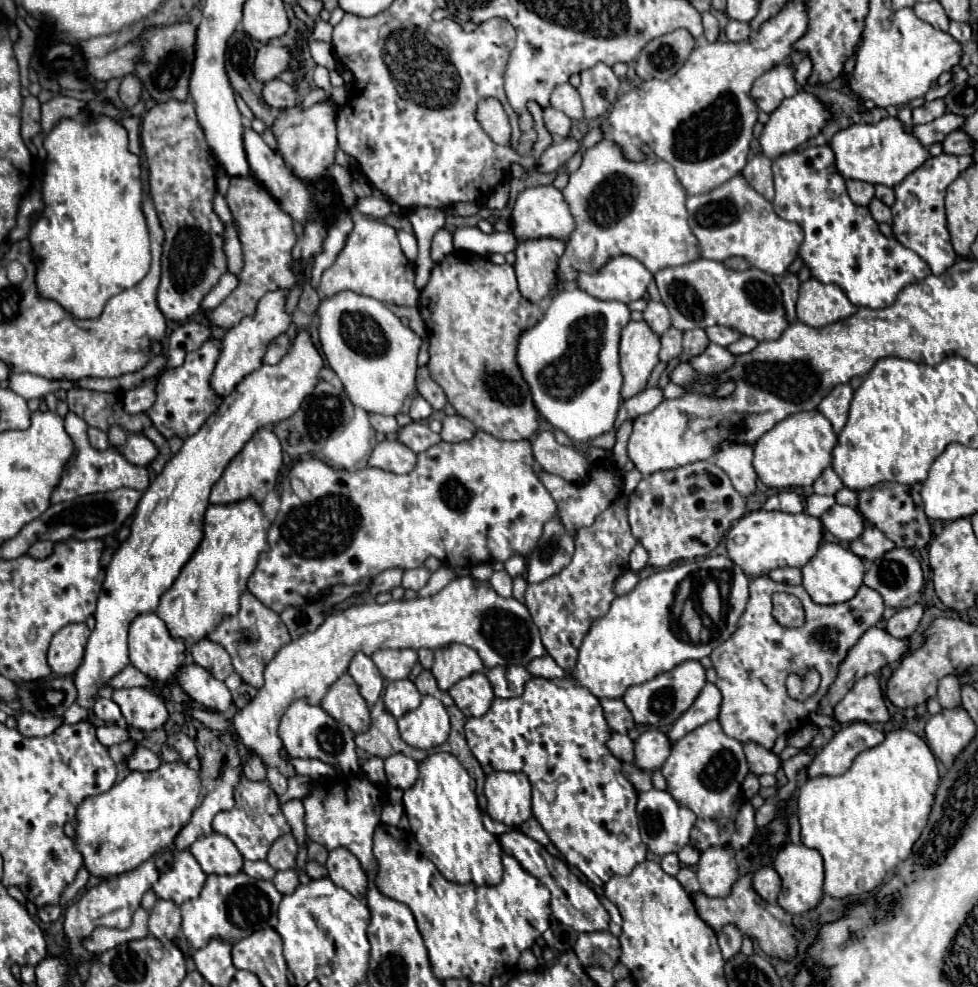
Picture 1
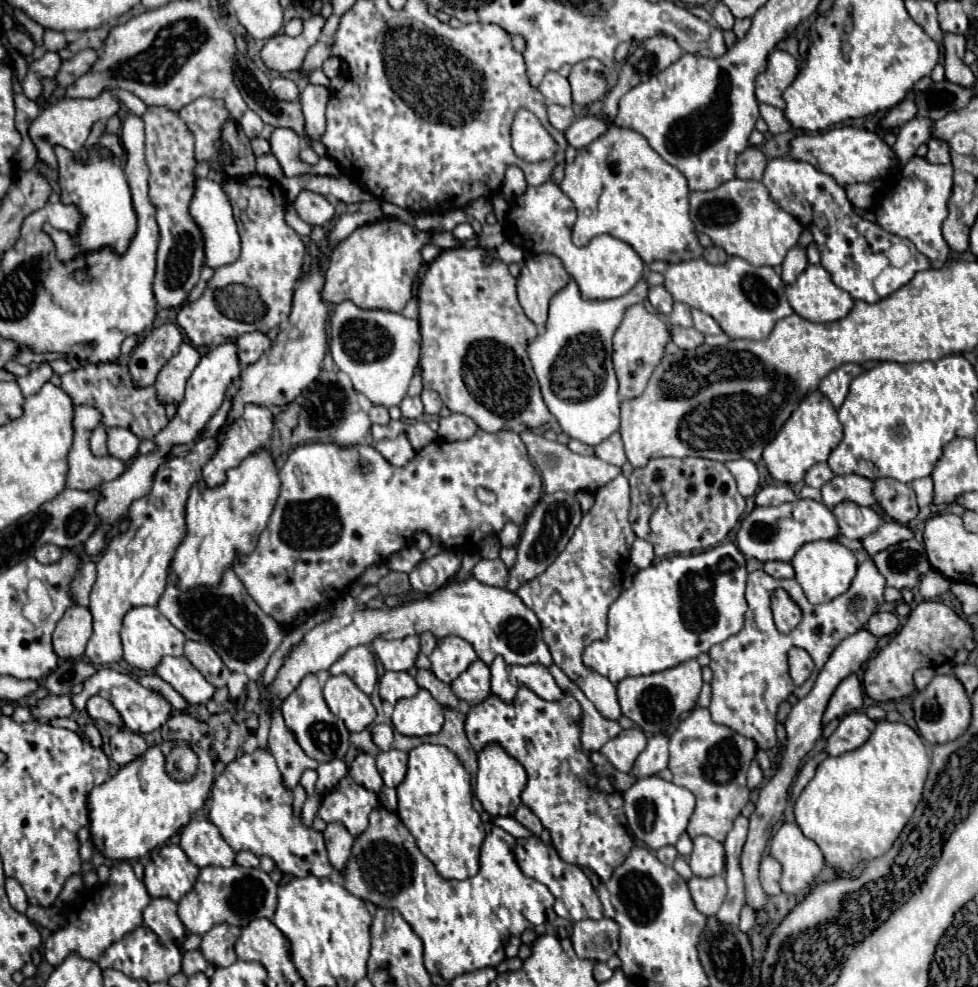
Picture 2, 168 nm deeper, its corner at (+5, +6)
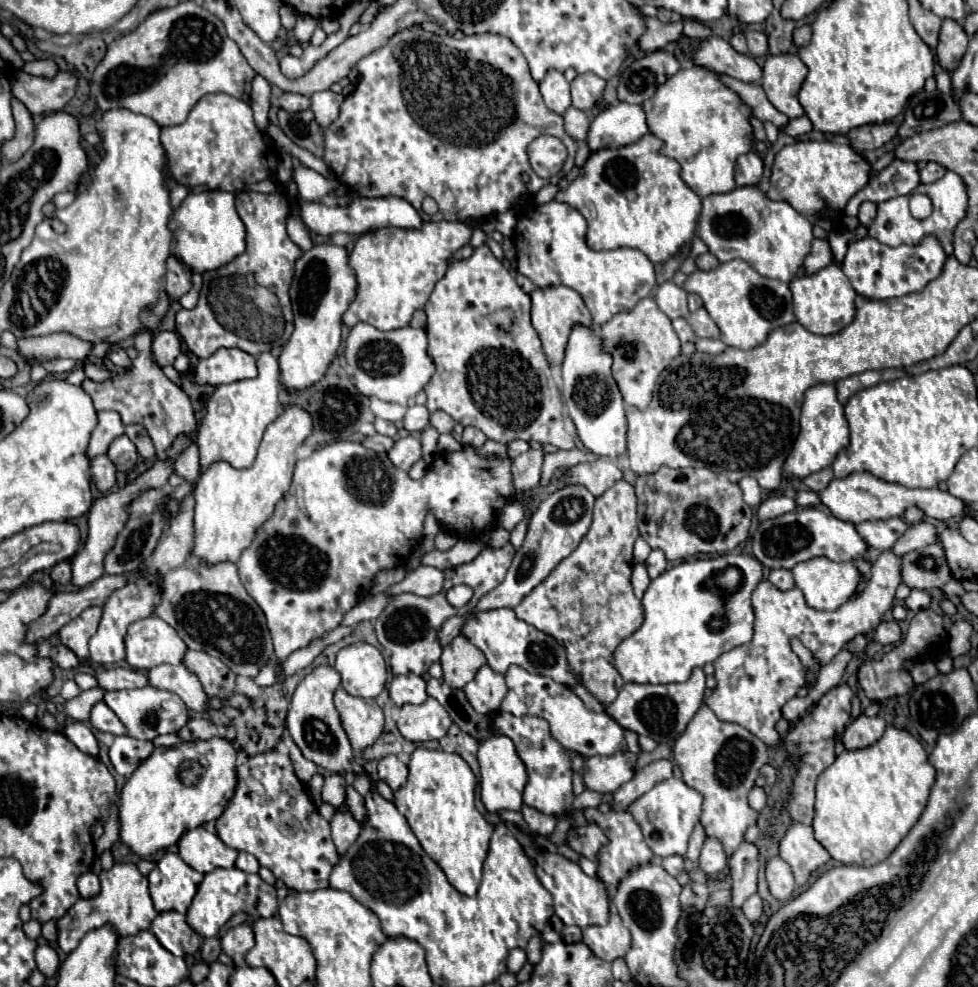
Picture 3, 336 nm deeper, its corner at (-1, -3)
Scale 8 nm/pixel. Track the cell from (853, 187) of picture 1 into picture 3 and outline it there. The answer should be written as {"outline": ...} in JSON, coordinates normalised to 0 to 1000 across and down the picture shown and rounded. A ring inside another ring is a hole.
{"outline":[[[882,205],[882,207],[878,209],[876,221],[878,221],[878,225],[880,225],[884,231],[889,231],[891,225],[895,223],[895,213],[897,213],[897,207],[893,207],[893,205]]]}

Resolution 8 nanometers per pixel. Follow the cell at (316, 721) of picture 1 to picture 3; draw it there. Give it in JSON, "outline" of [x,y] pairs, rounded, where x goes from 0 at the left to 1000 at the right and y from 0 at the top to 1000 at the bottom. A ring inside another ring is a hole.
{"outline":[[[324,675],[320,677],[302,697],[298,707],[298,717],[291,727],[291,736],[300,748],[300,752],[306,756],[312,768],[322,772],[324,776],[336,780],[336,782],[359,782],[361,774],[361,760],[357,754],[357,748],[349,736],[347,723],[340,713],[340,703],[347,697],[349,687],[347,681],[340,675]]]}

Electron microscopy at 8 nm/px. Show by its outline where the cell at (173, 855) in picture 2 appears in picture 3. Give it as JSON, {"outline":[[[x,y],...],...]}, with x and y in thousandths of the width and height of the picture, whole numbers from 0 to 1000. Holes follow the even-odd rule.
{"outline":[[[169,865],[152,883],[152,906],[161,924],[191,924],[208,886],[191,877],[183,865]]]}

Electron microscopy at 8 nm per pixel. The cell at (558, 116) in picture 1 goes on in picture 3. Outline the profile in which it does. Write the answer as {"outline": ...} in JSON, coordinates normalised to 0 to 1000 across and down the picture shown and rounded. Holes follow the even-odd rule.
{"outline":[[[582,109],[578,116],[578,132],[584,140],[588,140],[590,144],[598,144],[600,136],[602,136],[602,120],[596,111],[590,109]]]}

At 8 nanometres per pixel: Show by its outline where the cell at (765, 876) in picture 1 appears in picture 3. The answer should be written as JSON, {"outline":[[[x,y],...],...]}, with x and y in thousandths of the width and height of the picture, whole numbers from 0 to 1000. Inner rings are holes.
{"outline":[[[797,867],[788,869],[782,879],[782,890],[786,896],[786,904],[794,912],[805,914],[809,910],[809,906],[813,902],[813,892],[809,886],[809,877],[805,877],[805,873],[801,873]]]}

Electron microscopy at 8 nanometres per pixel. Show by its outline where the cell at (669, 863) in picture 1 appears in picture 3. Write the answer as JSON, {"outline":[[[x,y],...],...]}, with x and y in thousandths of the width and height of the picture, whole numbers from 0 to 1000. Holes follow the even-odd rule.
{"outline":[[[684,867],[678,871],[678,879],[686,886],[686,888],[694,888],[700,881],[700,873],[696,867]]]}

